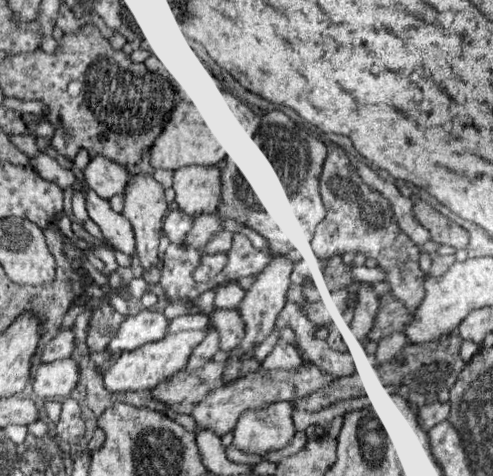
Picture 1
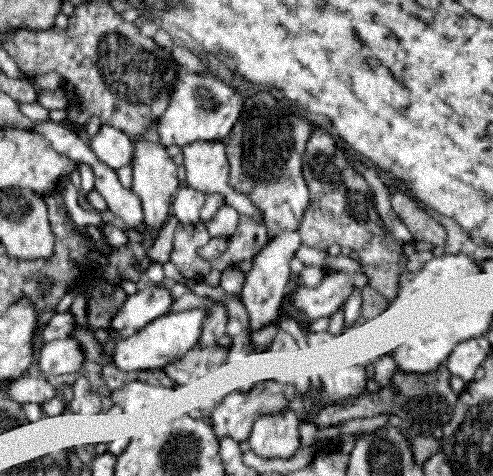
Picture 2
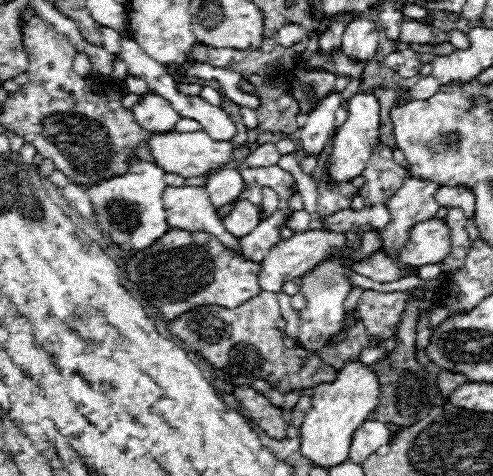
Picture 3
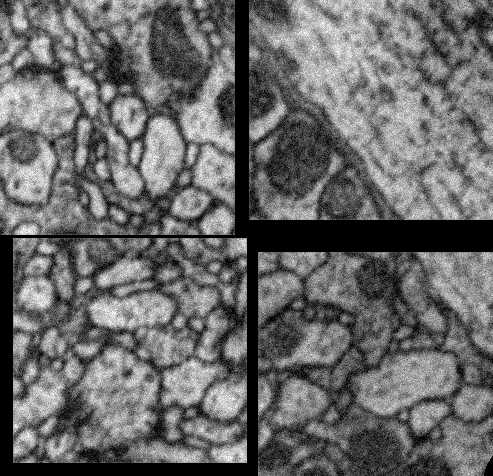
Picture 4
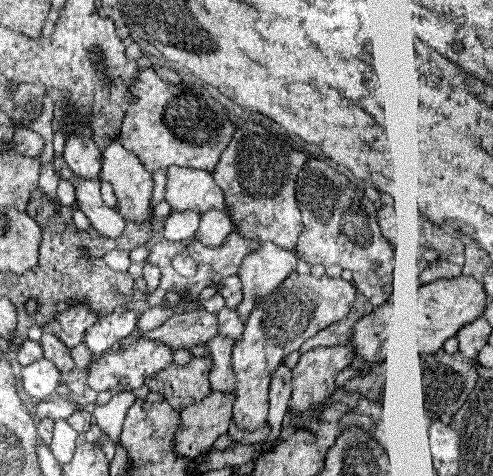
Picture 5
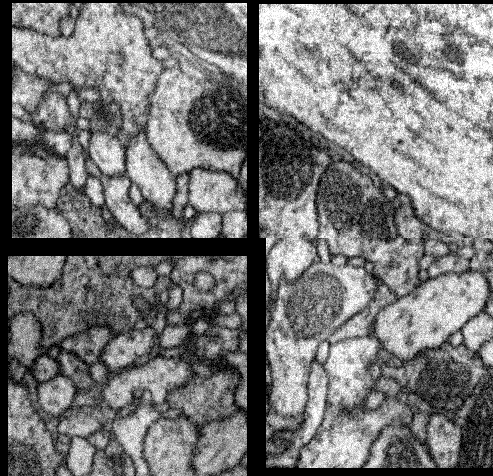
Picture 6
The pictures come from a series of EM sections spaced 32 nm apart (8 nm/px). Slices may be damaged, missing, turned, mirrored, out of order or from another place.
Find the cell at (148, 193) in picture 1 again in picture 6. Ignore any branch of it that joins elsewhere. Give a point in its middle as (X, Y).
(144, 167)

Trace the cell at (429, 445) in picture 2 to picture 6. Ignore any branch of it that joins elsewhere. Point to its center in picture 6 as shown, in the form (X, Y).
(418, 428)

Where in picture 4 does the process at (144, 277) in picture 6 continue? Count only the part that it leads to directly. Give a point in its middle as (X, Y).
(121, 216)

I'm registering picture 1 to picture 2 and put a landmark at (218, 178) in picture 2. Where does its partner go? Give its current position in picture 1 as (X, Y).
(209, 203)

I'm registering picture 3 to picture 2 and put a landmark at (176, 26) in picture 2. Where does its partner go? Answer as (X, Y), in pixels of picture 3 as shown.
(48, 195)

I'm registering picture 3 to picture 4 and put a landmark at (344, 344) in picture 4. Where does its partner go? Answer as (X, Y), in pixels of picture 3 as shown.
(316, 342)

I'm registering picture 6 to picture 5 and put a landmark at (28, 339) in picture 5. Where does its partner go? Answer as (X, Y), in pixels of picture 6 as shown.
(49, 355)

